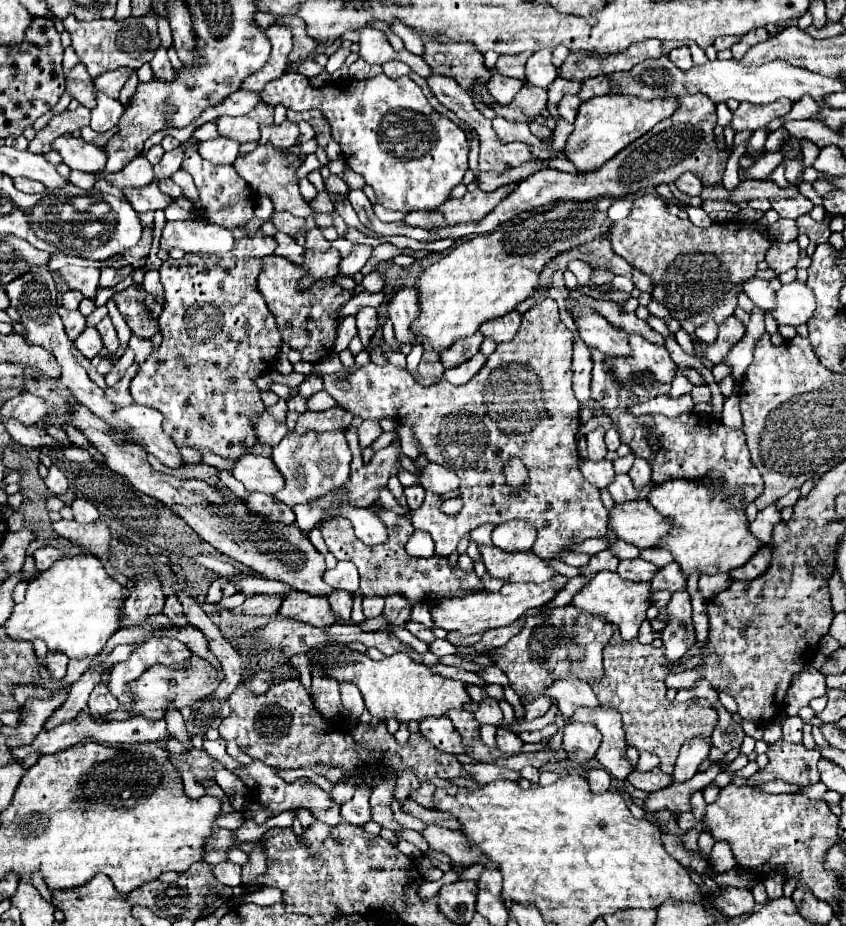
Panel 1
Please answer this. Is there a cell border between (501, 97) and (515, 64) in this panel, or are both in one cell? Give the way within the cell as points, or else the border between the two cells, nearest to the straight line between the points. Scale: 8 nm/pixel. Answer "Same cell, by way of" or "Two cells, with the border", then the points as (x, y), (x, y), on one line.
Two cells, with the border (495, 67), (496, 72), (501, 73), (501, 75), (513, 79), (523, 80)

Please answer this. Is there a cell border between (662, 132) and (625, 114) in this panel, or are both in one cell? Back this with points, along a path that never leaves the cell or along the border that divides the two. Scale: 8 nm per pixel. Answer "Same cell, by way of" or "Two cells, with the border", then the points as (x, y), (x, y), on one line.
Two cells, with the border (604, 165), (615, 157), (619, 151), (627, 148), (627, 145), (639, 140), (639, 137), (650, 131), (659, 121), (671, 117), (678, 107), (677, 98)

